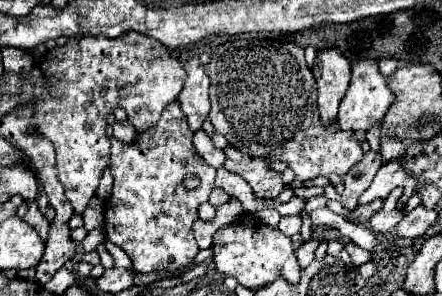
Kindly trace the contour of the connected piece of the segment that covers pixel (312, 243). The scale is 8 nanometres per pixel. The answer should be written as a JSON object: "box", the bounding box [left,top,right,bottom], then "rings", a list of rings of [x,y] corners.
{"box":[296,239,319,269],"rings":[[[309,239],[309,241],[305,241],[305,243],[297,249],[296,257],[301,269],[305,269],[310,265],[311,261],[313,261],[313,253],[315,253],[317,245],[319,245],[317,239]]]}

